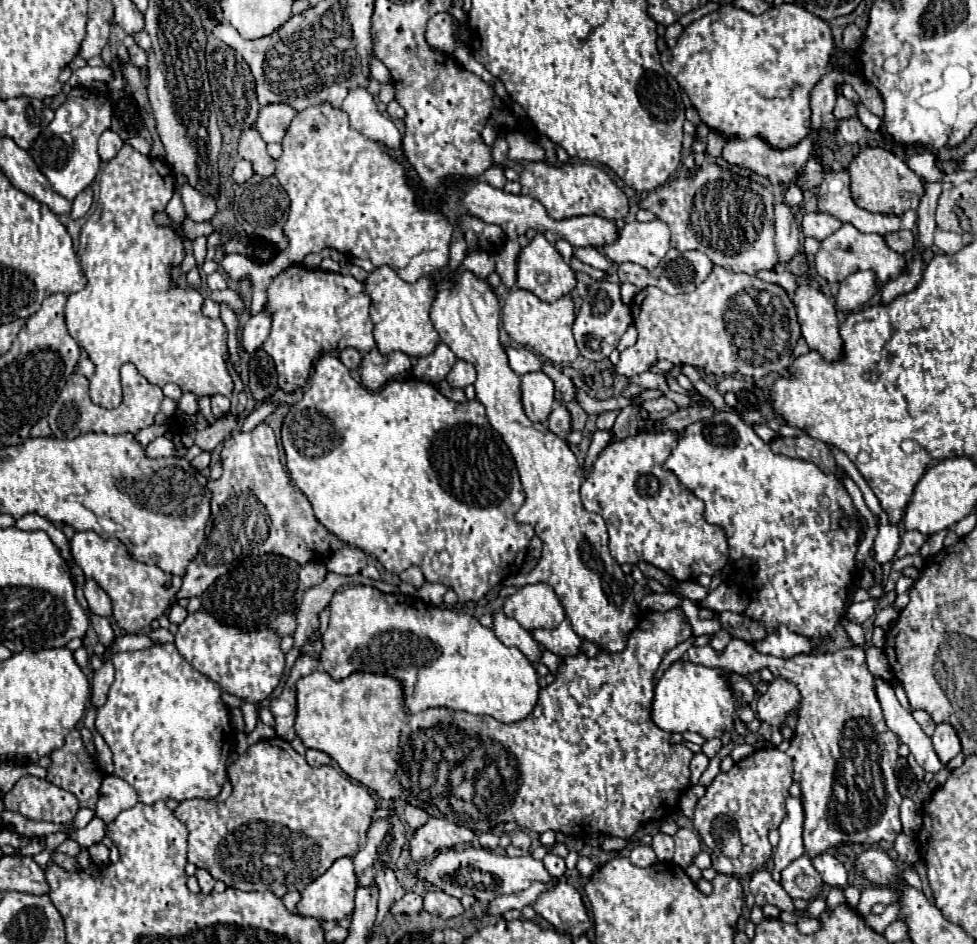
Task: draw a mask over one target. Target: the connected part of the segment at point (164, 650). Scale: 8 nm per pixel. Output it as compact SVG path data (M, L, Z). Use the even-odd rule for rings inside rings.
M174 643L152 645L144 651L126 651L112 657L116 679L106 703L98 709L96 731L104 737L114 757L114 775L130 783L140 803L176 799L214 799L226 783L226 759L234 749L230 711L220 697L220 687L192 669L176 651Z

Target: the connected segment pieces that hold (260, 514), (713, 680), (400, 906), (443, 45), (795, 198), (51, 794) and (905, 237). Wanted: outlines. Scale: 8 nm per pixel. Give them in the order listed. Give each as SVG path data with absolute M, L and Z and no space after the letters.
M260 423L248 433L234 431L228 439L224 439L220 461L222 461L222 477L216 481L208 481L208 489L212 493L212 499L210 499L212 517L210 517L210 527L206 535L210 537L210 545L206 545L204 551L200 551L198 557L188 565L184 583L178 591L178 599L200 597L222 573L238 565L242 557L252 557L258 553L274 553L274 555L288 557L298 565L306 565L308 561L330 559L332 555L330 533L316 521L308 499L292 485L280 461L274 431L270 429L268 423Z
M674 663L654 687L652 721L670 733L694 731L704 739L722 737L726 731L732 731L734 711L736 701L728 689L722 669L710 669L694 663Z
M408 891L400 901L396 901L390 907L392 915L420 915L422 911L424 911L422 897L418 893L412 893L412 891Z
M436 13L426 27L426 41L434 51L452 55L454 53L454 29L452 29L452 17L448 13Z
M790 185L784 193L784 201L790 205L790 207L796 207L796 205L802 205L802 189L796 187L796 185Z
M24 775L4 795L4 805L8 811L22 813L26 819L62 825L70 825L80 809L78 799L72 793L32 775Z
M894 231L894 233L886 233L884 241L890 249L894 249L896 253L906 253L914 247L914 235L912 231Z

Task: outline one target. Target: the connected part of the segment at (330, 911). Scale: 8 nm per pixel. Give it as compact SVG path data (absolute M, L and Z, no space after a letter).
M340 857L334 865L302 891L298 913L322 921L350 919L354 913L354 891L358 877L354 877L354 861Z

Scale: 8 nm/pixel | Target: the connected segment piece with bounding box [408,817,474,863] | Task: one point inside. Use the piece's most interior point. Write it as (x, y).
(437, 834)

